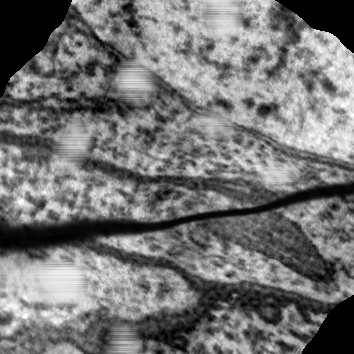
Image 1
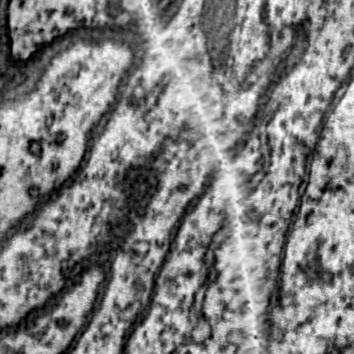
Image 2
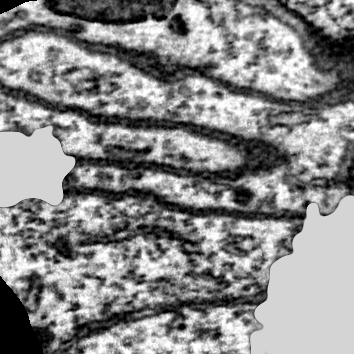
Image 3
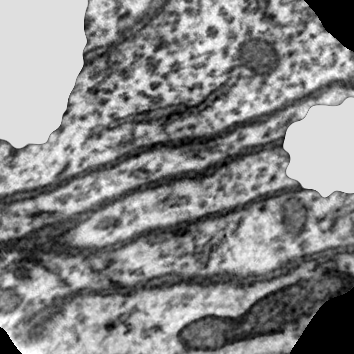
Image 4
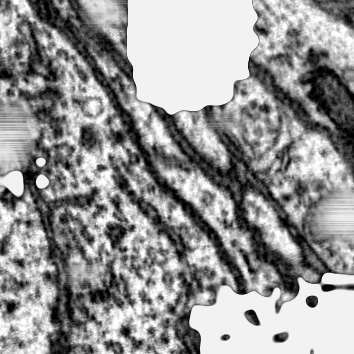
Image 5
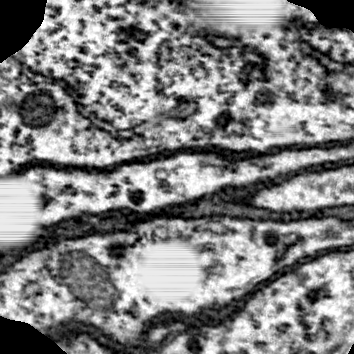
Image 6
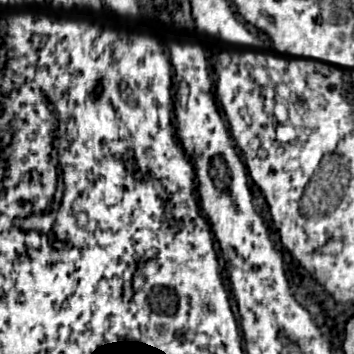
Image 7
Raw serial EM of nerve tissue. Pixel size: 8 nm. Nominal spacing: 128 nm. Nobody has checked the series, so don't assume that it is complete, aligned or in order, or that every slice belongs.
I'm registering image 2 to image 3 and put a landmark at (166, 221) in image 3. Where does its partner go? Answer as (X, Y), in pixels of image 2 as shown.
(206, 216)

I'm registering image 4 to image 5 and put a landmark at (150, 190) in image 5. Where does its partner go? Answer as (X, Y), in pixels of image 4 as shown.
(140, 139)

